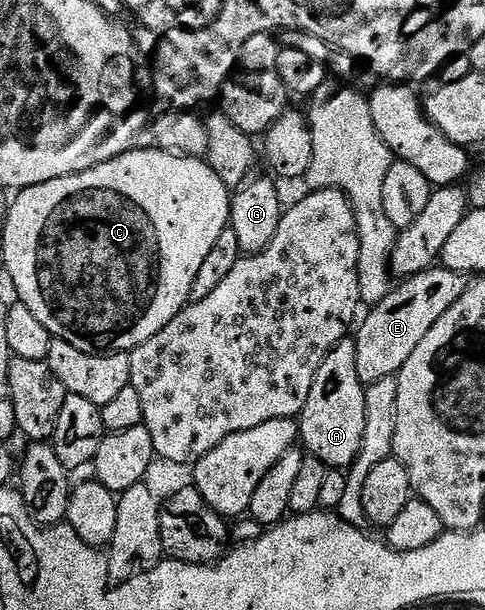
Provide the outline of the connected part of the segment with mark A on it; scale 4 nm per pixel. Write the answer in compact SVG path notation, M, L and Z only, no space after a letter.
M350 337L344 338L336 345L336 349L332 349L332 353L328 353L328 357L324 357L324 365L320 365L316 373L316 381L312 381L312 393L308 393L308 401L304 401L304 409L297 420L301 446L313 458L320 460L327 469L349 469L364 445L366 389L367 384L362 383L356 373L354 340Z

